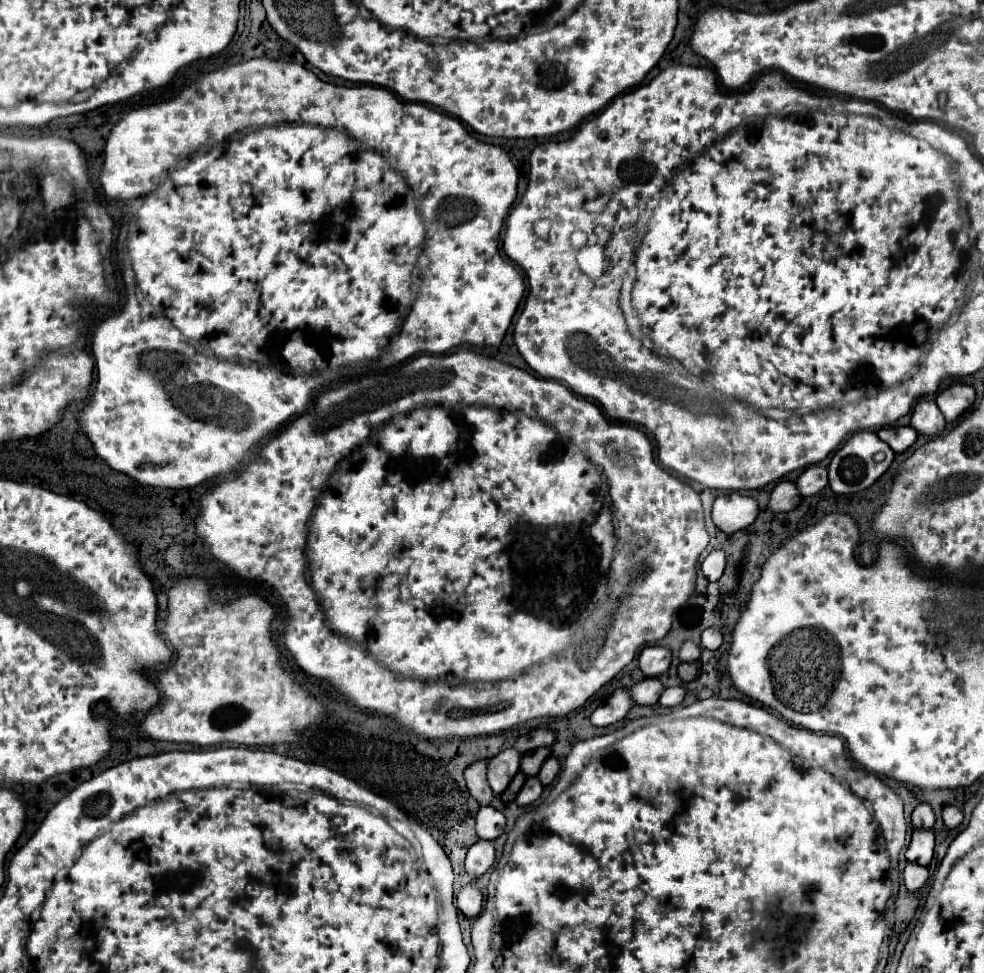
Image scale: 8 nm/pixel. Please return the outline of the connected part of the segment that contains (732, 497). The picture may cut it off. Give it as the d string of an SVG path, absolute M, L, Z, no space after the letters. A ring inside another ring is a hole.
M740 493L722 495L714 501L712 507L712 521L726 535L746 529L748 525L754 523L756 515L758 515L758 503L752 497Z

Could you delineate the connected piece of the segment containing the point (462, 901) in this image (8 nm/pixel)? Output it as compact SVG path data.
M468 883L466 887L462 887L456 899L456 907L466 919L476 919L478 913L482 911L482 893L478 885Z

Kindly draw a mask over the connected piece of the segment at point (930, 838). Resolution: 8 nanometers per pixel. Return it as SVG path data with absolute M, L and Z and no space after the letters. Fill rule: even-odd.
M914 829L912 841L906 849L906 859L910 863L928 865L932 861L932 853L934 853L934 833L926 829Z

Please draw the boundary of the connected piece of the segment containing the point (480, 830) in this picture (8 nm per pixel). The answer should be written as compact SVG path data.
M492 805L478 809L476 833L480 839L494 841L496 837L500 837L504 833L504 827L506 827L506 817L498 809L494 809Z

